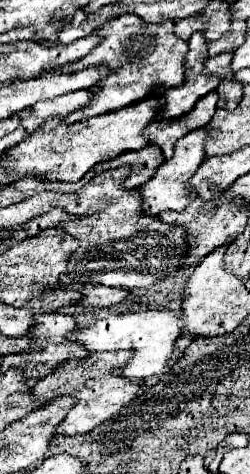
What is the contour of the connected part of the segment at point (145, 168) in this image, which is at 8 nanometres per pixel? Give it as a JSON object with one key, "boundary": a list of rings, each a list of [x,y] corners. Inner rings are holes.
{"boundary":[[[147,146],[147,148],[141,148],[139,152],[127,152],[127,154],[121,154],[117,156],[115,160],[109,160],[109,162],[101,162],[97,164],[95,168],[91,168],[91,172],[85,174],[85,180],[91,180],[93,176],[105,172],[105,170],[111,170],[111,168],[119,168],[119,166],[129,166],[131,168],[131,174],[127,176],[125,180],[125,188],[139,188],[141,184],[145,184],[153,172],[163,164],[163,154],[157,146]]]}

